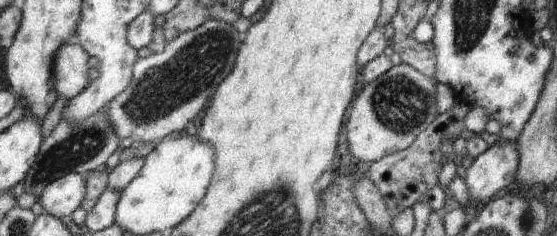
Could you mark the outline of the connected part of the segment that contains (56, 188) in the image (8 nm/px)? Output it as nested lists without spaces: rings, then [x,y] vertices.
[[[68,173],[51,181],[39,196],[38,202],[51,215],[66,218],[83,204],[85,192],[84,177],[78,173]]]

